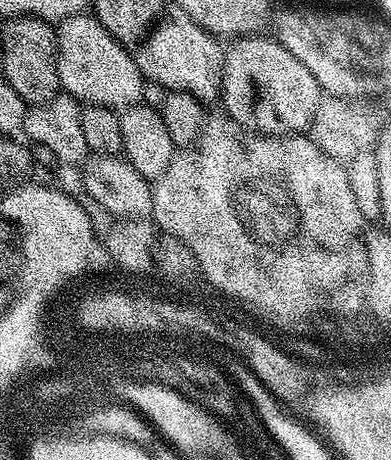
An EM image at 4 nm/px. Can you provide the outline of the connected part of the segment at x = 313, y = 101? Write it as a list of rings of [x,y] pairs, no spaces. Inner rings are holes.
[[[241,37],[227,47],[221,63],[220,102],[225,102],[224,114],[239,126],[262,135],[292,135],[310,130],[317,108],[323,102],[323,92],[315,77],[273,37]]]

